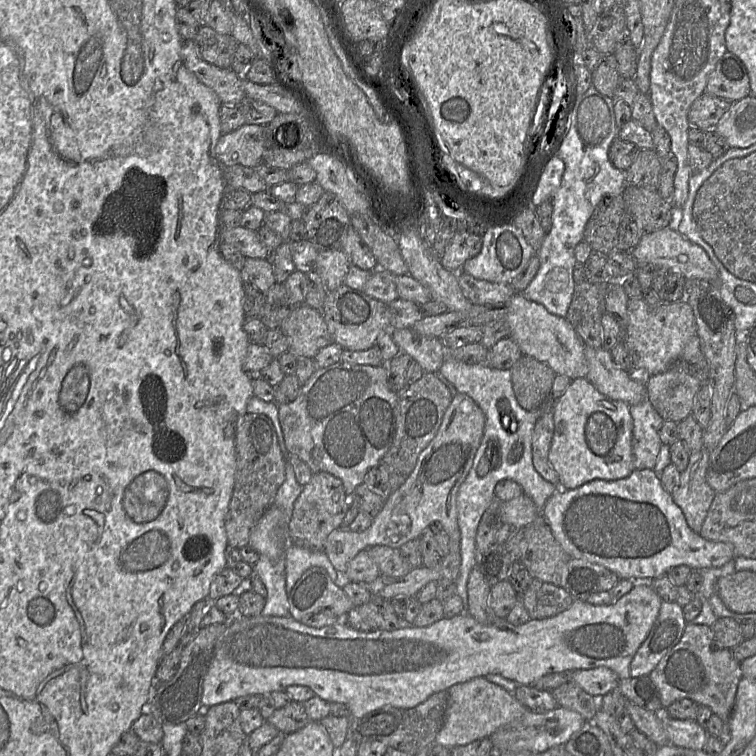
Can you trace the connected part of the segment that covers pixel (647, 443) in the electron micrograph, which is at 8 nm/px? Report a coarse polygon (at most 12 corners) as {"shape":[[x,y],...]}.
{"shape":[[646,398],[630,406],[635,470],[653,469],[664,419]]}

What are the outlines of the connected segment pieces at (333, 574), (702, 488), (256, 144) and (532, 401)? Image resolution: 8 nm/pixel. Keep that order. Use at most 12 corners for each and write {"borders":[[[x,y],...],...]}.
{"borders":[[[290,542],[285,549],[288,595],[311,567],[324,568],[342,587],[344,573],[334,568],[324,551]],[[690,452],[672,493],[699,534],[716,492],[706,481],[710,452]],[[244,124],[220,136],[223,167],[262,162],[265,125]],[[522,356],[510,371],[523,409],[551,396],[556,373]]]}

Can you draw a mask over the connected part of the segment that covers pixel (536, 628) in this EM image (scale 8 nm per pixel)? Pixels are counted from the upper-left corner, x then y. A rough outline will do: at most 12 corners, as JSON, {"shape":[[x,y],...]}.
{"shape":[[636,583],[518,626],[233,616],[203,710],[309,687],[361,718],[489,674],[620,680],[662,599]]}

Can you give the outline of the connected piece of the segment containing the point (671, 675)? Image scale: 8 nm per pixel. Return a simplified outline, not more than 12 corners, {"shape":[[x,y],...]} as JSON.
{"shape":[[687,623],[648,675],[664,708],[679,699],[723,721],[742,671],[712,628]]}

